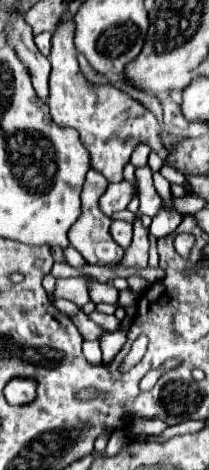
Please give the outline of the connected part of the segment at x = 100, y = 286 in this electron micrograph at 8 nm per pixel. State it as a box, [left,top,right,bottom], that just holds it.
[91,283,119,305]

